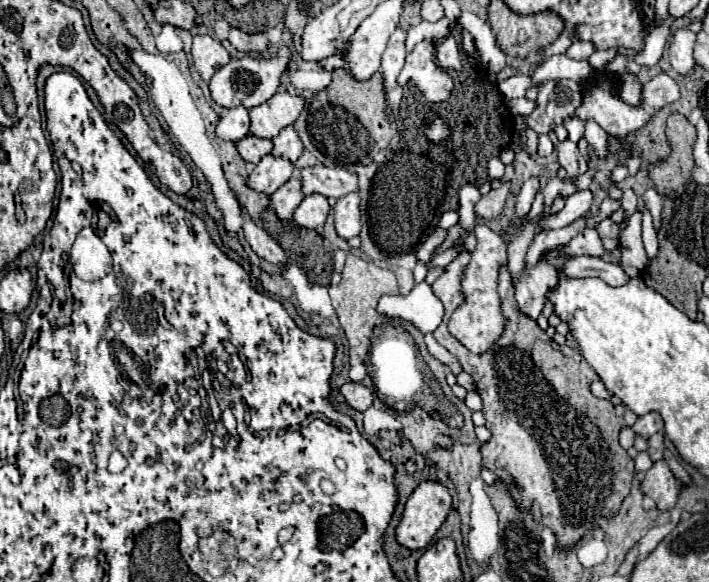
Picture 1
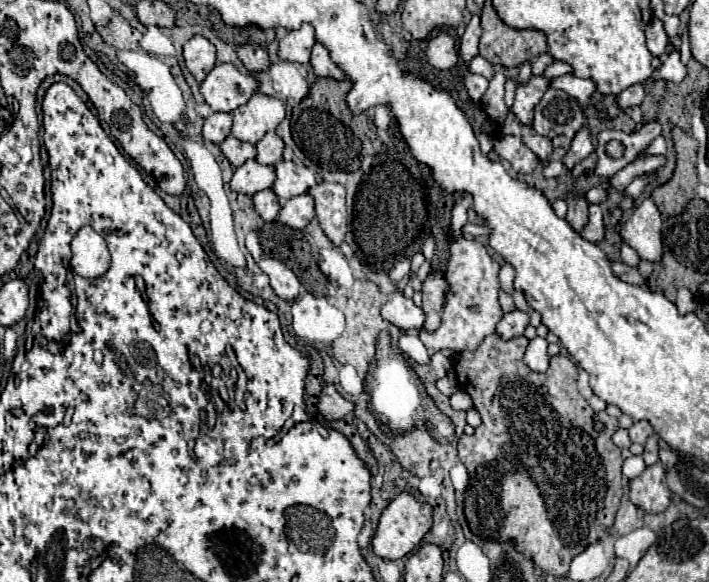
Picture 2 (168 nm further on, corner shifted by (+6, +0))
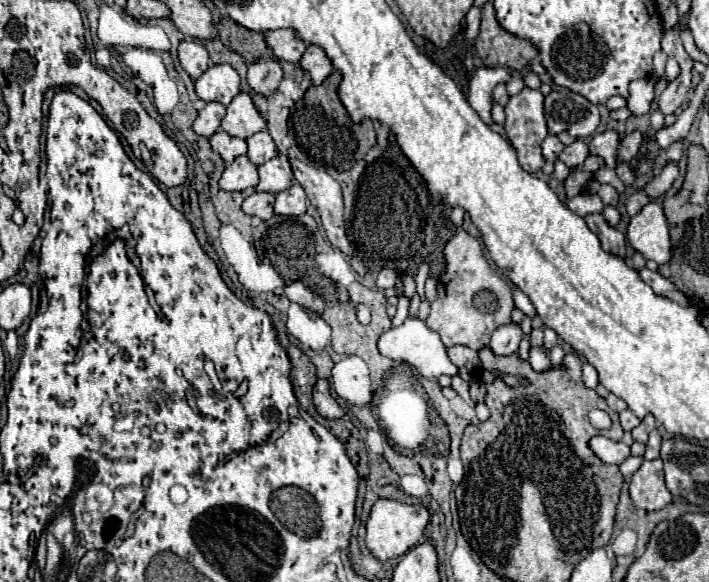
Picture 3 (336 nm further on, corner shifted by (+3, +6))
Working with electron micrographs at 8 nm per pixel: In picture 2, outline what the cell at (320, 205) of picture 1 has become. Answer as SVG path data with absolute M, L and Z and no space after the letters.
M300 194L286 200L278 212L278 220L290 228L306 228L308 222L314 218L314 200L310 194Z

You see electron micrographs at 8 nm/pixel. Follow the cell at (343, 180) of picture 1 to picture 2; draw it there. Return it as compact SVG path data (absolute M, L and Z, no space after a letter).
M280 160L274 166L274 172L276 172L276 180L272 184L272 190L282 202L298 194L304 194L308 188L322 182L322 178L314 170L306 166L298 166L294 162L286 162L286 160Z

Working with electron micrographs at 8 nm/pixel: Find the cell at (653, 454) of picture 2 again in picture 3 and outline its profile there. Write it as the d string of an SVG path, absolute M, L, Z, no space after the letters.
M657 430L649 432L649 442L647 442L647 452L645 452L645 460L653 460L659 458L659 446L661 446L661 436Z

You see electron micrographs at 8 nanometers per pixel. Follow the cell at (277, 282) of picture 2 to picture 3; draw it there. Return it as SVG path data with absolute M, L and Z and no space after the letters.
M293 280L291 284L285 286L285 296L291 300L291 302L297 302L309 310L315 310L315 312L323 312L323 300L313 294L301 280Z

